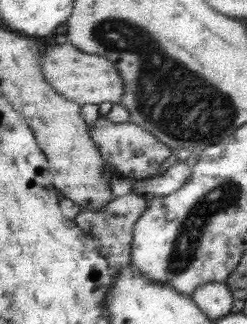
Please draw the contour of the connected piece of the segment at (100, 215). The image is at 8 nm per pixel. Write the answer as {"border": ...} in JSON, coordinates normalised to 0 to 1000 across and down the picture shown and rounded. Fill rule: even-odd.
{"border":[[[320,645],[300,685],[332,716],[385,741],[445,824],[486,833],[526,818],[534,673],[429,673],[429,645],[397,654]]]}

